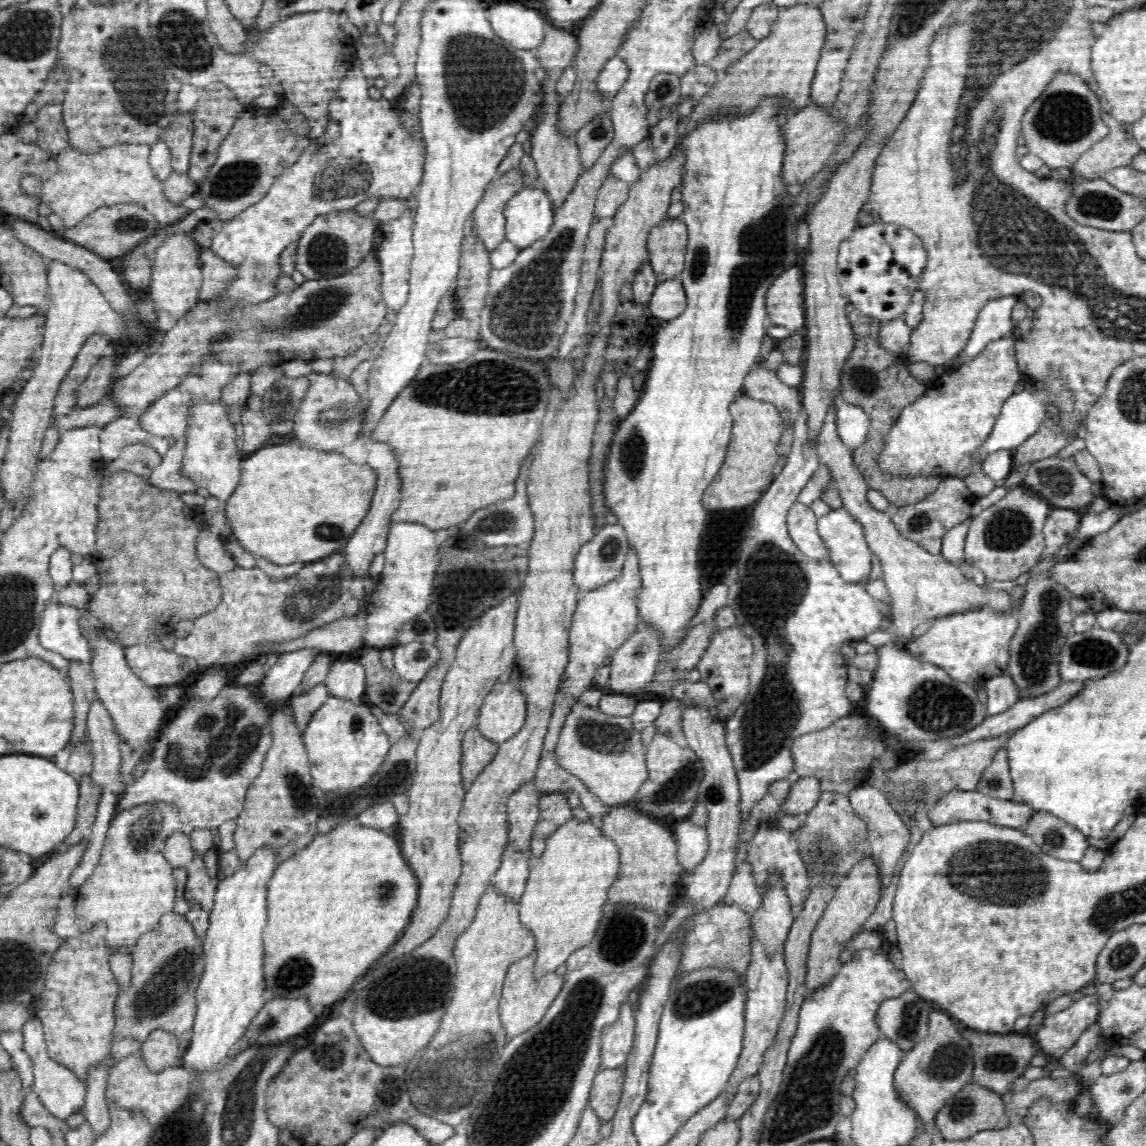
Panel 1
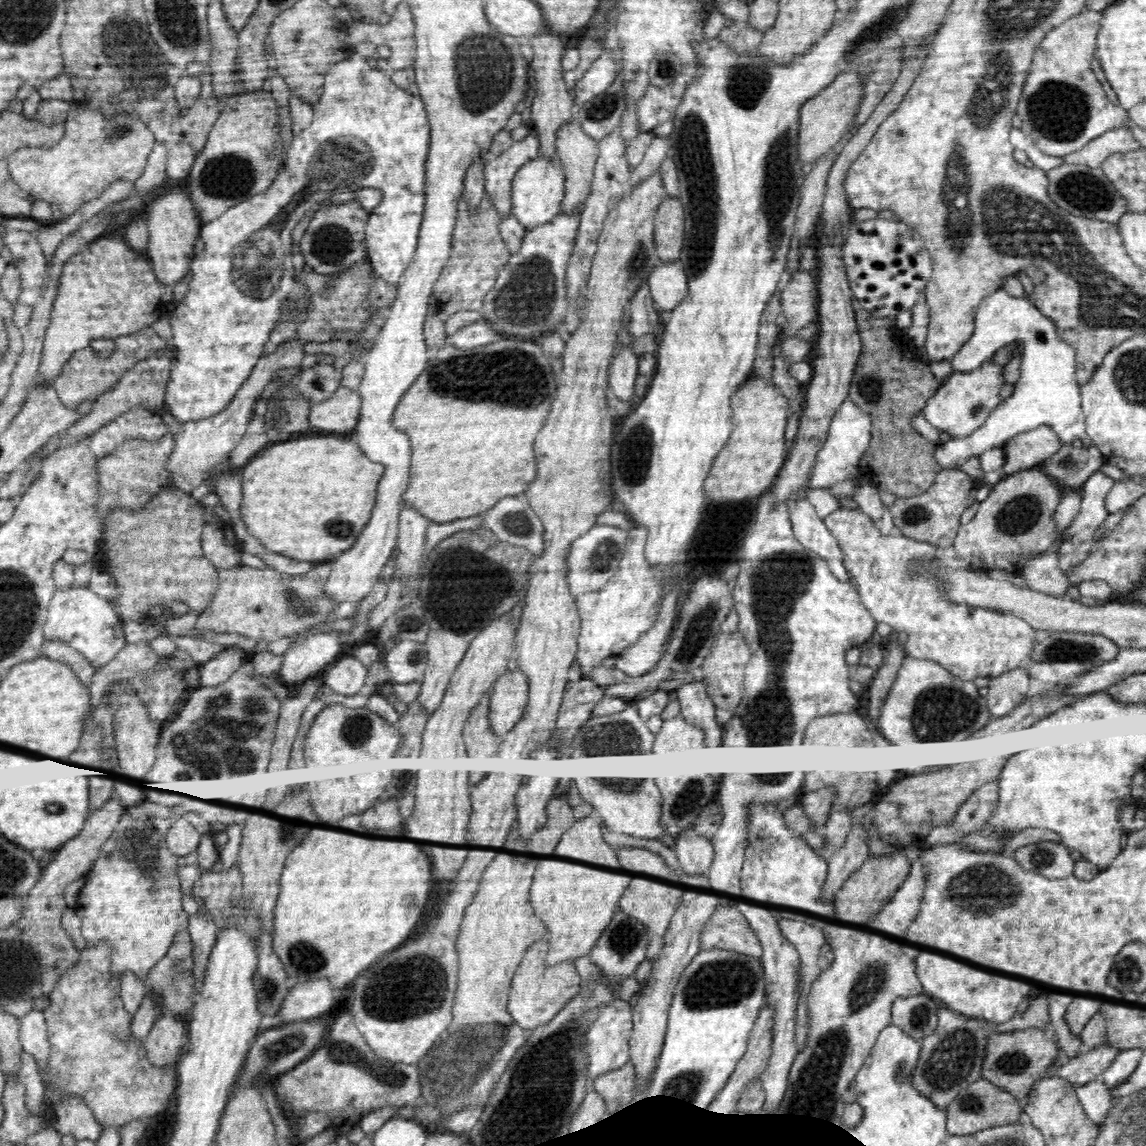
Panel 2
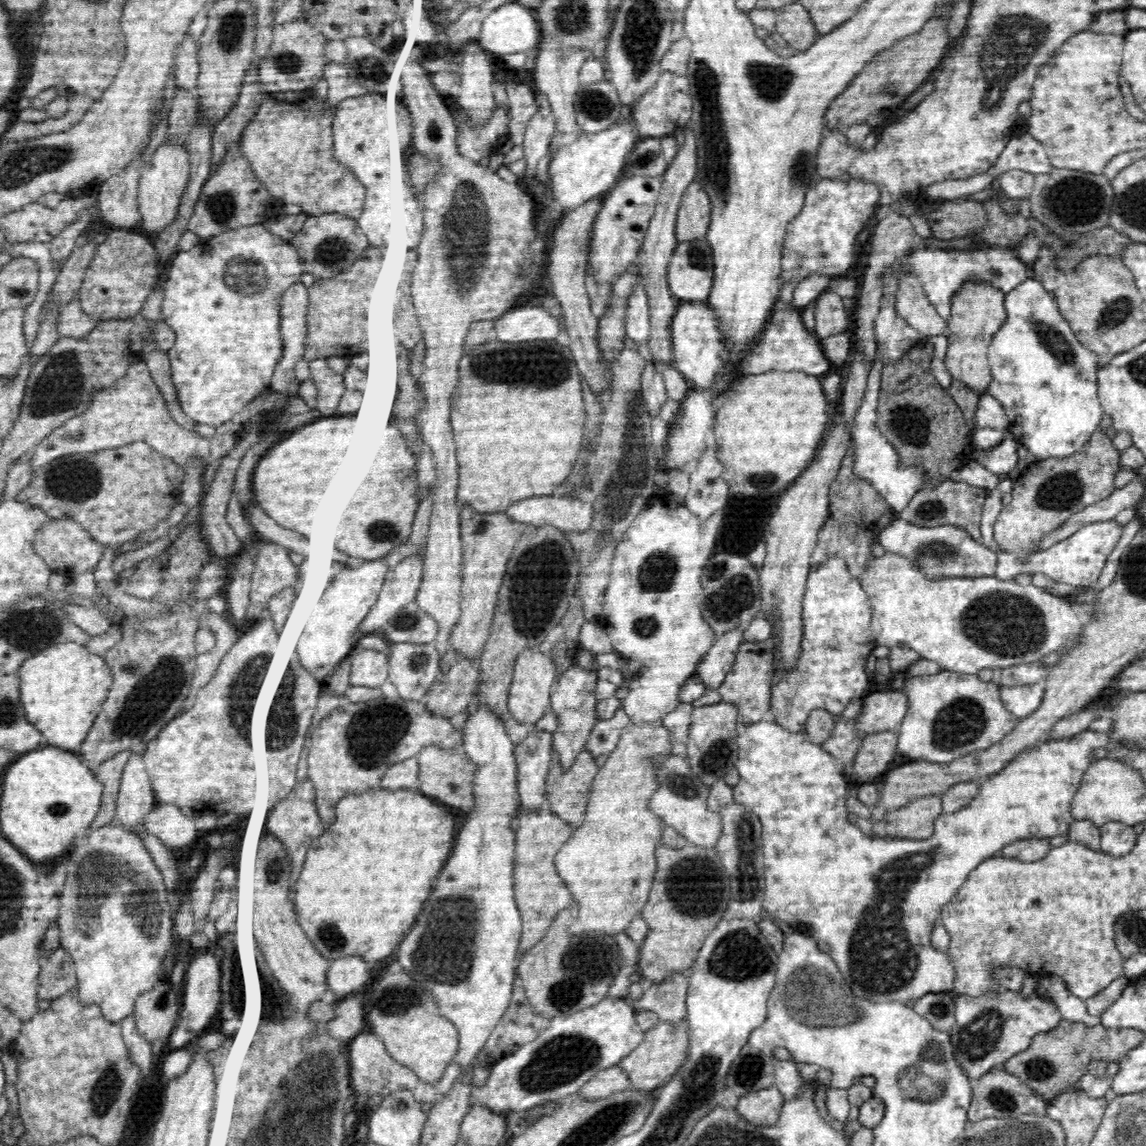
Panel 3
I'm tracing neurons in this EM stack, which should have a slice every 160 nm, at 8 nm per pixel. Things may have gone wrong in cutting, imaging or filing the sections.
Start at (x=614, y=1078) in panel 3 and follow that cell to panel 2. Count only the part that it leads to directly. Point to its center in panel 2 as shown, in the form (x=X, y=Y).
(x=588, y=1116)

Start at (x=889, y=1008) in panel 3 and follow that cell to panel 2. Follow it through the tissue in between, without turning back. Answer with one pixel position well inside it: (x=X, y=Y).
(x=900, y=1130)

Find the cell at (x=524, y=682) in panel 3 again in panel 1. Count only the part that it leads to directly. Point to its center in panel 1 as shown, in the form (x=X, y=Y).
(x=502, y=714)

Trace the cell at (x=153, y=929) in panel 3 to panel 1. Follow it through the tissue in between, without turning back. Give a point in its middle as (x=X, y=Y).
(x=133, y=885)

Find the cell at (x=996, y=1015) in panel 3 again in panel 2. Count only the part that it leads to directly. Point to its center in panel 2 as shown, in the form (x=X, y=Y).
(x=952, y=1059)

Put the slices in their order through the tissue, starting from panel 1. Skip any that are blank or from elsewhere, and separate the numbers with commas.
1, 2, 3

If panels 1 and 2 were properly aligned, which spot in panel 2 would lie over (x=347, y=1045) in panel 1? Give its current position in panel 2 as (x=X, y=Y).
(x=349, y=1045)

